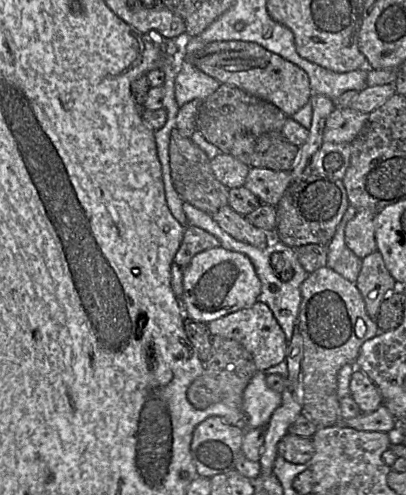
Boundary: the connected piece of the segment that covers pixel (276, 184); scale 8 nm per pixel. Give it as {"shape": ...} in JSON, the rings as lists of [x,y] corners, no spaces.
{"shape":[[[251,168],[244,187],[257,196],[262,204],[277,206],[292,183],[291,171]]]}

